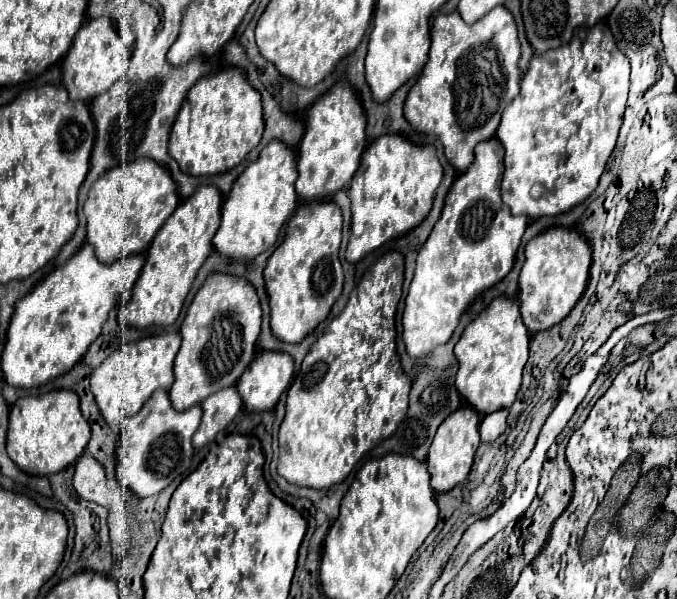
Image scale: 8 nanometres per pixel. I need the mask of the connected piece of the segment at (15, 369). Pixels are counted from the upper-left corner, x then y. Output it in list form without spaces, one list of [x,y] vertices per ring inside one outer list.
[[[84,243],[72,259],[52,271],[16,303],[2,353],[4,381],[14,387],[34,387],[70,371],[100,335],[120,293],[134,287],[143,266],[144,255],[128,255],[114,263],[100,263],[94,247]]]

